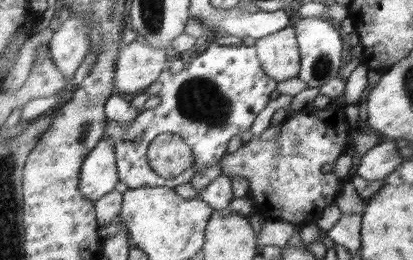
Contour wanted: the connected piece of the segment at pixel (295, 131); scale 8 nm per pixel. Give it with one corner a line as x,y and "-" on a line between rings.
331,99
323,109
307,106
277,125
270,124
263,133
241,144
237,151
225,154
219,163
222,174
247,179
248,197
266,220
302,226
317,223
323,209
336,201
341,189
339,177
335,173
321,173
321,167
335,163
347,147
349,125
345,107
337,99

